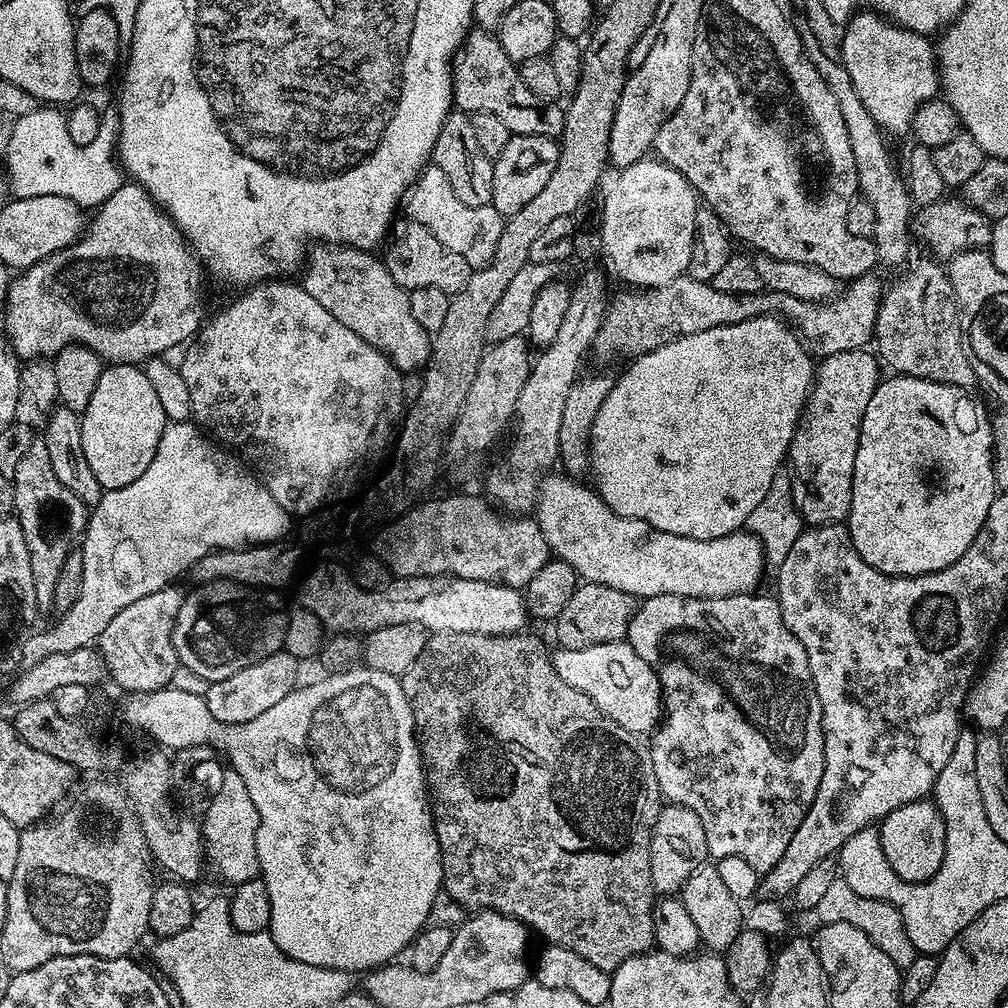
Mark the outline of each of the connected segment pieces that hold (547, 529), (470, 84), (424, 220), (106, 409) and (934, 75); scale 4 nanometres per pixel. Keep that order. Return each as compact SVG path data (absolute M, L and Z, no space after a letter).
M553 474L545 475L544 479L540 481L540 492L536 495L534 519L536 523L540 525L540 529L546 538L549 549L551 549L559 559L568 563L581 581L590 584L610 586L614 590L622 590L626 594L630 594L637 598L647 598L650 596L689 596L694 599L716 599L722 598L723 596L755 593L757 589L759 589L756 587L759 586L760 579L764 576L764 568L766 569L765 554L759 538L753 536L749 531L741 530L739 532L731 532L722 538L714 538L713 540L699 540L698 538L686 538L678 534L666 534L662 530L650 526L647 519L640 518L640 520L636 520L637 517L635 515L618 515L615 510L608 507L608 503L601 498L599 492L593 490L589 485L588 489L586 485L580 484L584 482L581 482L579 479L573 478L567 474L559 474L560 476L552 475Z
M473 27L458 52L452 74L452 99L459 111L495 114L517 136L559 138L564 132L565 109L559 103L530 94L520 77L517 61L511 60L506 50L502 50L499 39L491 31Z
M429 163L421 170L420 175L412 181L403 201L403 211L408 220L418 222L446 246L446 250L454 250L454 254L462 254L473 269L482 269L494 258L494 249L498 246L498 238L502 238L502 230L506 217L494 210L492 203L486 206L466 206L466 202L458 199L458 194L450 190L450 182L446 182L446 174L438 170L438 166Z
M135 364L105 367L98 378L98 386L94 386L90 406L86 406L80 417L82 451L101 488L130 486L134 478L142 478L169 422L143 367Z
M860 10L843 25L840 54L862 98L862 106L885 133L900 136L909 131L914 114L927 100L941 91L936 49L927 35L901 28L872 10Z

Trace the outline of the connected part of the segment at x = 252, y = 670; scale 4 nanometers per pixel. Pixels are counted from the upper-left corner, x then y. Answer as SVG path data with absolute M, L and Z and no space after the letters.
M281 650L262 658L262 662L254 662L254 666L238 670L238 674L230 674L230 678L211 681L208 693L203 698L210 714L214 714L218 722L250 722L250 718L258 718L258 714L263 714L264 711L270 710L270 706L282 702L282 698L286 698L286 694L290 694L292 689L297 687L301 679L300 668L301 661L289 652Z

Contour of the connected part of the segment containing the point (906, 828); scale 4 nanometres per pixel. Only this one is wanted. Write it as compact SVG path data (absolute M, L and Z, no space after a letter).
M922 799L895 808L879 823L878 831L889 866L904 881L920 884L941 868L945 857L945 824L933 801Z

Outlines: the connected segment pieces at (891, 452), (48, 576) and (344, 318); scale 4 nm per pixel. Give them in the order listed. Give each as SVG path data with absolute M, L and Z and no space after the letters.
M899 374L890 376L890 379L881 379L874 394L870 398L870 406L866 406L866 414L862 414L862 426L858 434L858 454L854 454L854 478L852 479L852 501L850 502L850 510L846 517L846 527L853 545L856 547L858 554L862 556L865 562L870 566L877 568L879 571L885 572L890 576L921 576L927 572L937 572L946 566L950 566L954 562L958 562L958 558L962 558L962 554L966 554L966 550L970 550L970 546L978 538L978 534L982 530L982 526L986 522L986 514L990 514L990 506L994 502L994 498L998 494L996 483L994 482L994 470L992 469L992 422L990 412L987 412L978 401L972 397L973 393L966 388L958 386L950 386L949 384L939 384L933 380L916 379L913 376L901 376Z
M43 438L33 439L30 450L18 470L11 477L14 492L14 516L20 521L22 534L26 534L26 546L30 550L30 570L34 570L34 598L37 609L52 608L54 586L58 586L58 574L62 574L62 562L74 551L72 544L81 539L88 527L89 505L82 503L74 490L62 486L50 463L50 453Z
M317 243L307 253L301 287L348 330L386 353L401 372L408 374L410 370L419 371L429 358L431 335L416 320L410 294L390 277L389 271L384 268L383 259L372 255L371 251L348 245Z

